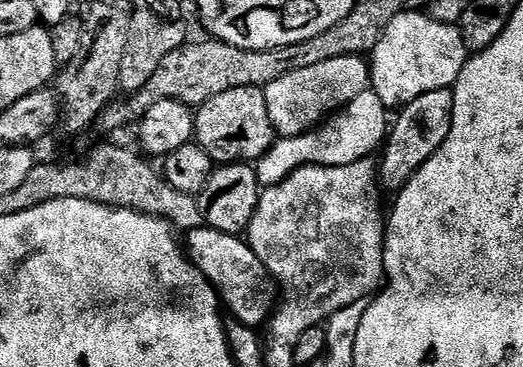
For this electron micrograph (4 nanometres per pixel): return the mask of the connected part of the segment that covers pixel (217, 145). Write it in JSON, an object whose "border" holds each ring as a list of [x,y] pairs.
{"border":[[[249,86],[248,88],[228,88],[228,92],[220,92],[220,96],[212,96],[203,106],[197,107],[194,115],[194,138],[198,145],[208,152],[210,159],[215,164],[225,163],[257,163],[258,159],[272,148],[276,140],[274,125],[268,116],[268,100],[266,91],[260,86]]]}

